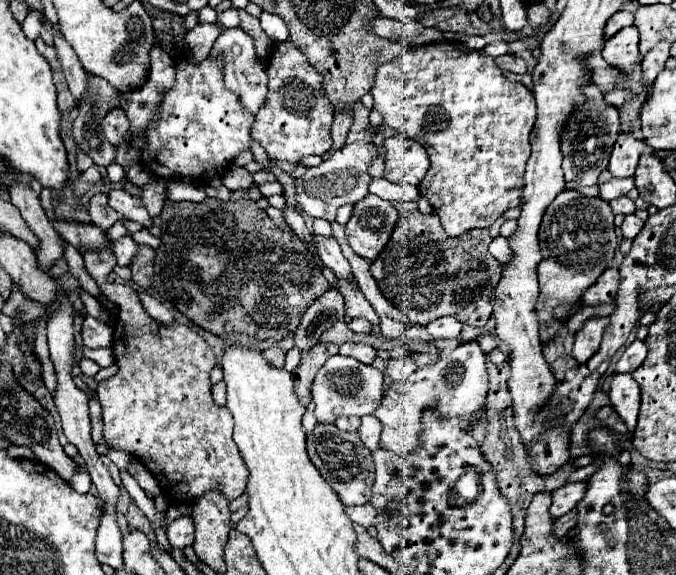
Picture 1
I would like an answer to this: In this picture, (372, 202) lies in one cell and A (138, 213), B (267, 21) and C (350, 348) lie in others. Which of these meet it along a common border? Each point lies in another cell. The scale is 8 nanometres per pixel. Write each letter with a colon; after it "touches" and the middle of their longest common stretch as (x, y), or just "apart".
A: apart
B: apart
C: apart

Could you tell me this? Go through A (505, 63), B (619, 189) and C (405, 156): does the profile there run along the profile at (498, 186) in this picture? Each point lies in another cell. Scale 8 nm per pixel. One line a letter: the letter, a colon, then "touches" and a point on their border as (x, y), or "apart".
A: touches (497, 65)
B: apart
C: touches (425, 151)

